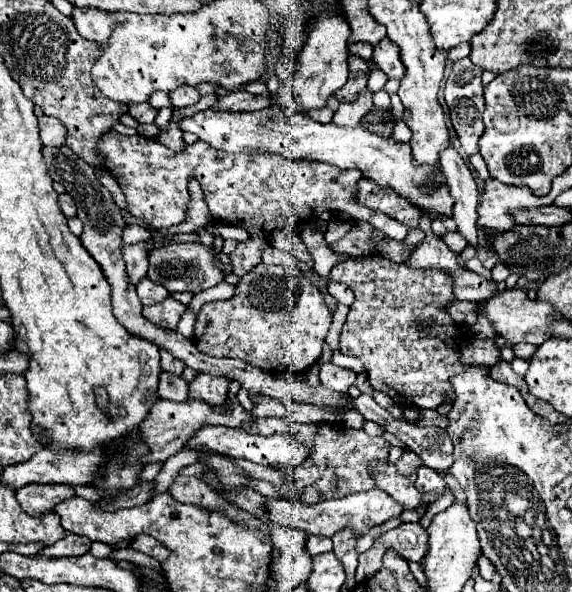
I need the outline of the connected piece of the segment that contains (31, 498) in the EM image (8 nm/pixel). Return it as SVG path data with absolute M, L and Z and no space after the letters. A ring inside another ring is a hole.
M30 484L16 492L16 498L18 498L22 510L30 516L40 516L42 512L54 510L56 504L60 504L72 496L74 496L74 488L66 486L66 484L54 484L54 486Z

